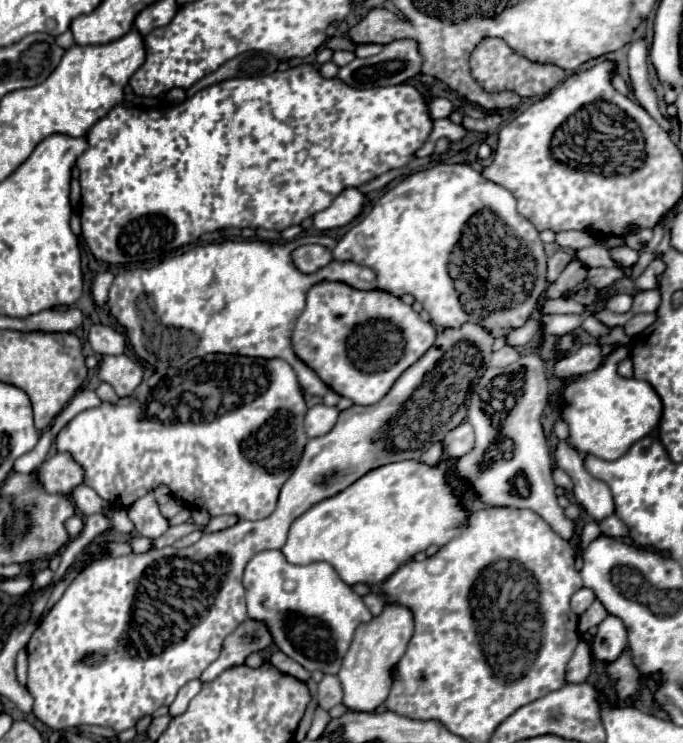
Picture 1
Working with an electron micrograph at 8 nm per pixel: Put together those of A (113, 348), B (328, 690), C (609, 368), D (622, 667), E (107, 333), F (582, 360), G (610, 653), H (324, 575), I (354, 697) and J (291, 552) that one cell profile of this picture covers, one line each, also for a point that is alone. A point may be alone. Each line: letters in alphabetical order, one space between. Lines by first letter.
A E
B
C
D
F
G
H
I
J

